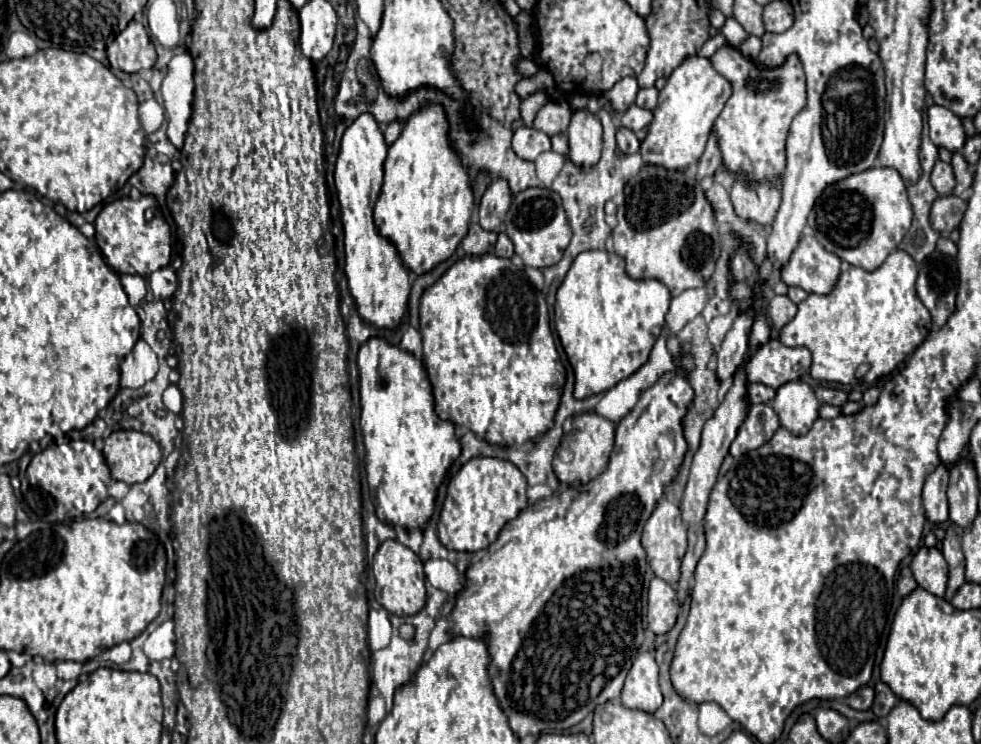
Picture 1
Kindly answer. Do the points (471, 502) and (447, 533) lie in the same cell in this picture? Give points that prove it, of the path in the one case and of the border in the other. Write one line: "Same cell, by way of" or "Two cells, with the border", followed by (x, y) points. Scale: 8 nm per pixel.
Same cell, by way of (462, 518)

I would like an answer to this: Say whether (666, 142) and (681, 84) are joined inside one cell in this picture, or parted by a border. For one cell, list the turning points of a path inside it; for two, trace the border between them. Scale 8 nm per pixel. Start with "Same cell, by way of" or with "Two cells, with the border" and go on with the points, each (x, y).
Same cell, by way of (674, 139)

